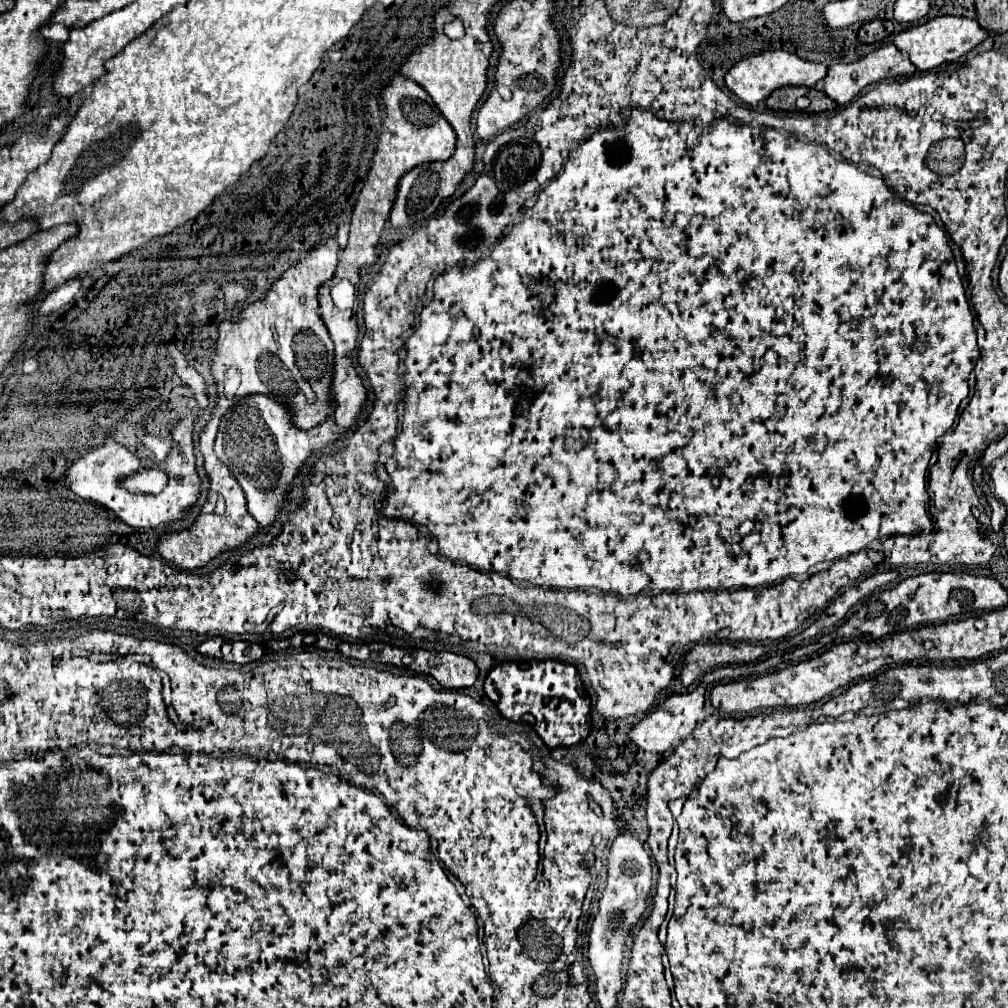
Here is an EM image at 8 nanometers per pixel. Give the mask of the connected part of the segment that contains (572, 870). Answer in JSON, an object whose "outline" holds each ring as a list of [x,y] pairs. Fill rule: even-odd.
{"outline":[[[544,756],[542,760],[549,768],[556,769],[558,783],[561,785],[561,790],[552,797],[552,804],[544,802],[544,825],[546,825],[546,833],[548,833],[548,845],[544,849],[542,865],[552,865],[553,867],[545,868],[543,877],[544,875],[546,877],[566,877],[568,875],[570,879],[578,879],[582,883],[586,881],[586,887],[582,889],[584,891],[582,899],[584,899],[587,889],[592,883],[592,875],[588,873],[588,867],[584,863],[586,855],[588,853],[600,855],[600,857],[596,857],[598,861],[595,861],[595,864],[607,863],[610,841],[613,843],[620,833],[625,832],[621,832],[618,825],[614,825],[612,799],[610,799],[610,793],[600,783],[584,779],[571,765],[560,763],[551,757]],[[572,837],[574,837],[574,843],[572,843]],[[584,847],[588,847],[588,849],[584,851]]]}

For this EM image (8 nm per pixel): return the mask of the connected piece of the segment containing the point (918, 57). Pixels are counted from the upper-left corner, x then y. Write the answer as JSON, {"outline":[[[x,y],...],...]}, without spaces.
{"outline":[[[942,15],[942,17],[934,17],[926,23],[914,25],[902,33],[898,33],[894,37],[894,45],[908,53],[910,61],[920,69],[920,71],[930,71],[938,65],[942,65],[944,61],[956,61],[962,55],[966,55],[972,47],[976,47],[980,41],[984,41],[988,37],[988,31],[980,27],[980,23],[976,19],[966,19],[966,17],[954,17],[954,15]]]}

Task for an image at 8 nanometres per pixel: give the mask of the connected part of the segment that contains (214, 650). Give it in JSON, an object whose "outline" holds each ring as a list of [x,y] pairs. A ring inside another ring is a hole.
{"outline":[[[216,635],[216,637],[210,637],[210,639],[206,639],[206,641],[202,641],[200,645],[198,645],[198,653],[204,653],[204,655],[212,655],[212,657],[224,657],[222,655],[222,641],[224,641],[224,637],[220,637],[220,635]]]}

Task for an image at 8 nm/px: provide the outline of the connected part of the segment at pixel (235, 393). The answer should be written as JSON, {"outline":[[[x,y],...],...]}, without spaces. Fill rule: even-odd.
{"outline":[[[336,235],[328,243],[316,245],[308,257],[300,259],[282,273],[270,291],[254,301],[244,303],[238,321],[220,321],[216,351],[212,355],[212,377],[224,397],[246,397],[264,393],[294,405],[294,423],[308,429],[332,413],[330,383],[334,345],[324,321],[316,313],[316,291],[328,283],[336,269],[338,243]]]}

